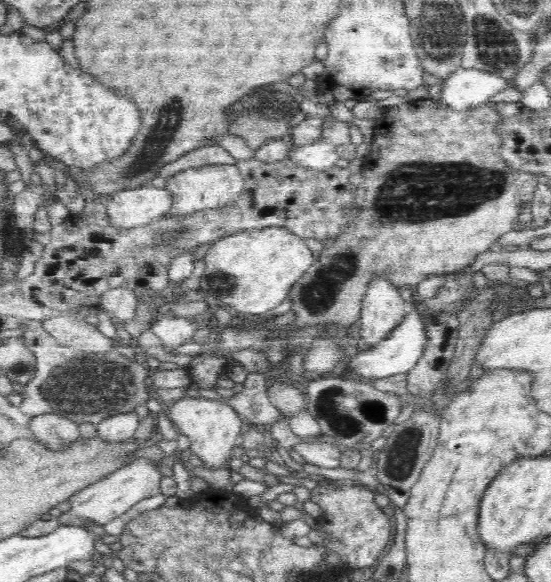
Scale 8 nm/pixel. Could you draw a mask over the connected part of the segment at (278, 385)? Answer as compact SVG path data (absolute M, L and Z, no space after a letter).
M276 380L269 382L267 392L271 404L289 418L297 416L301 410L306 410L304 390L298 385L287 380Z

